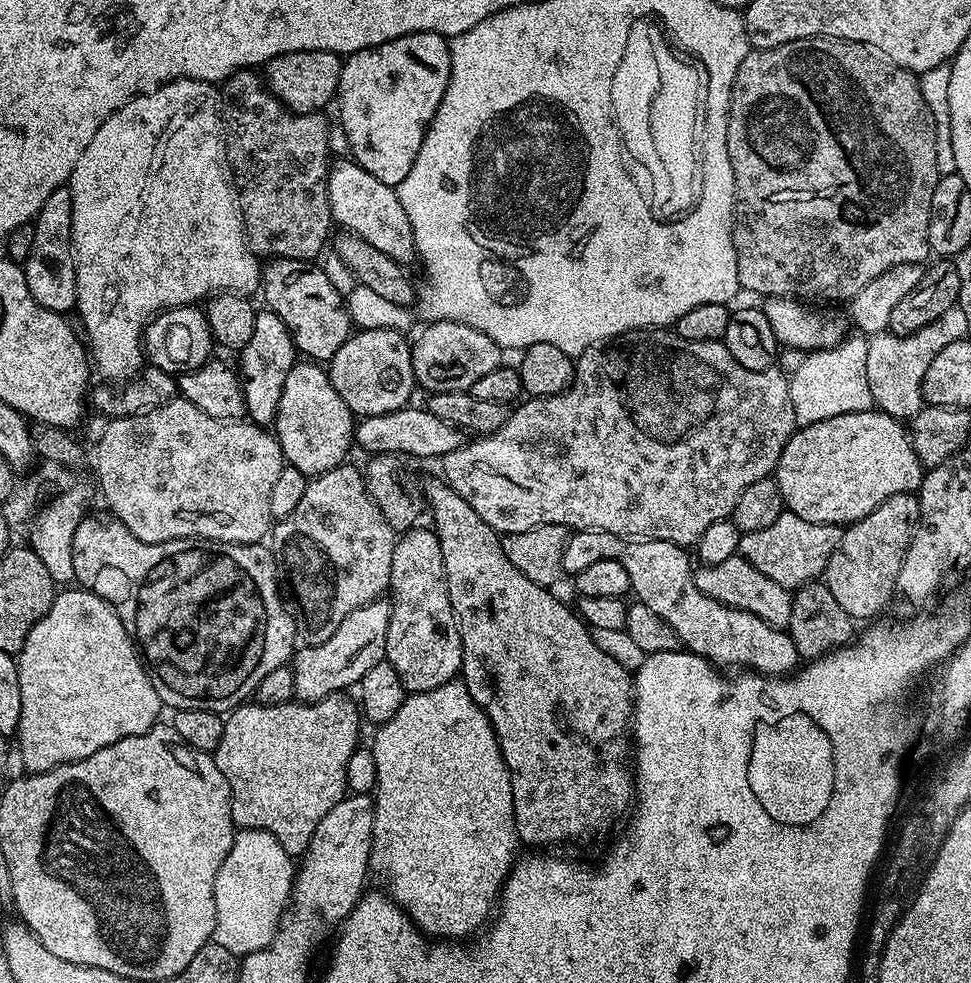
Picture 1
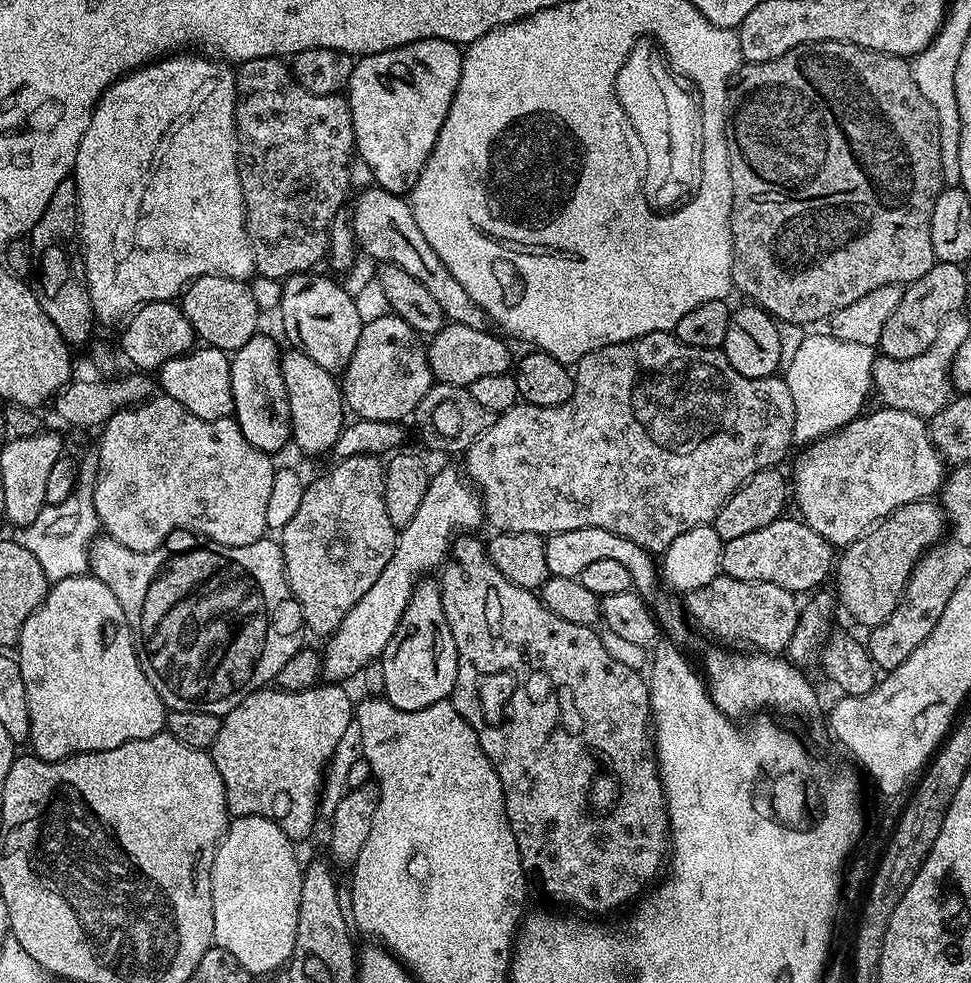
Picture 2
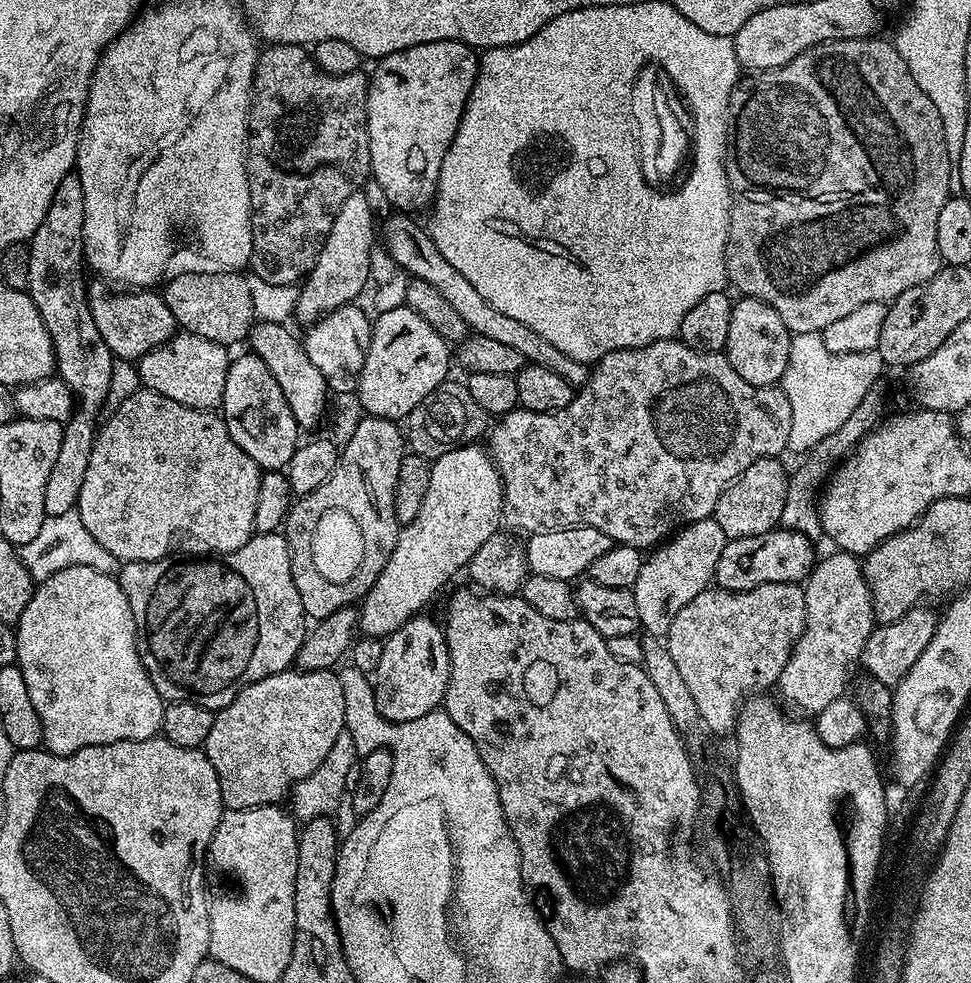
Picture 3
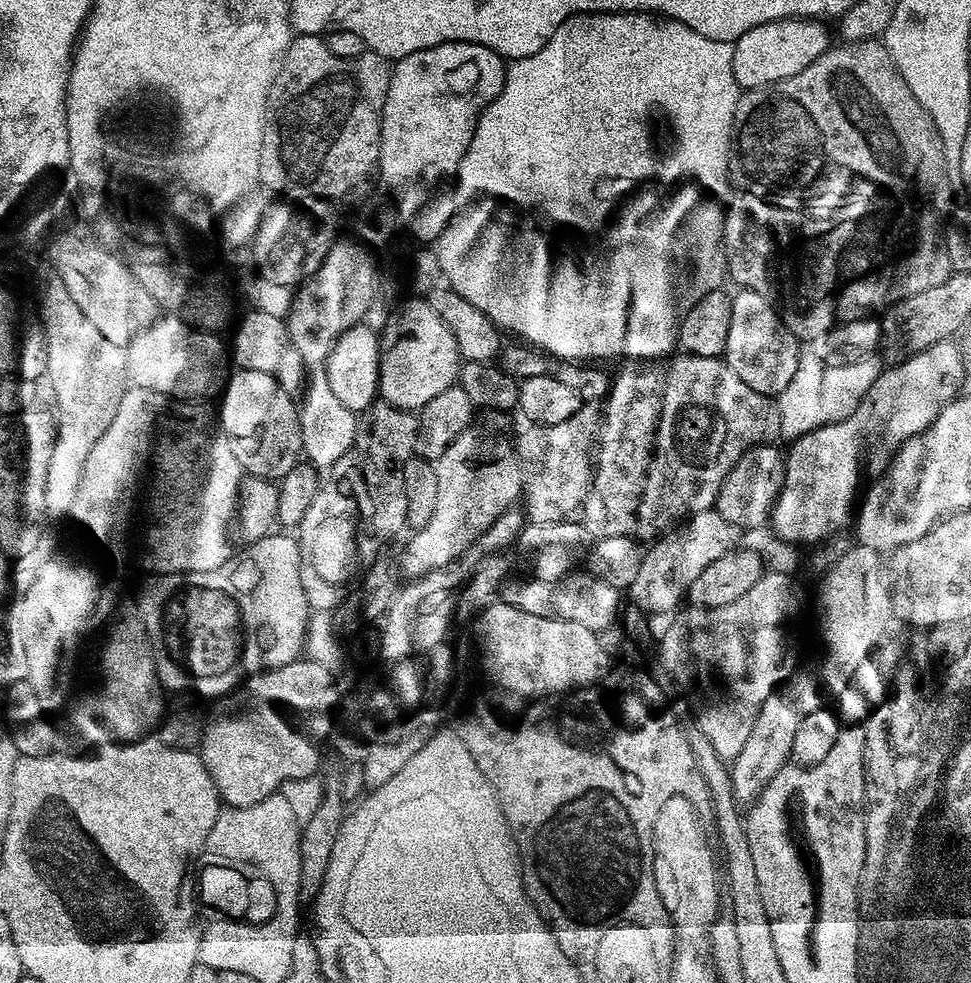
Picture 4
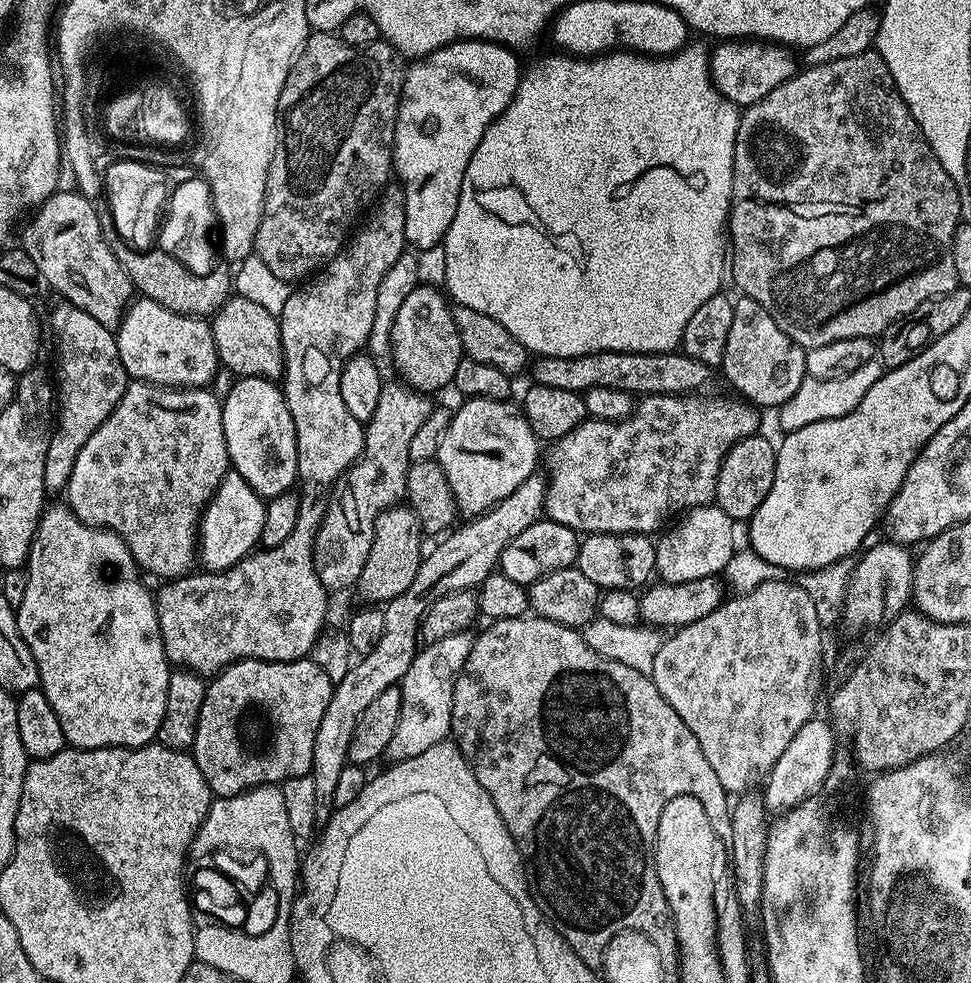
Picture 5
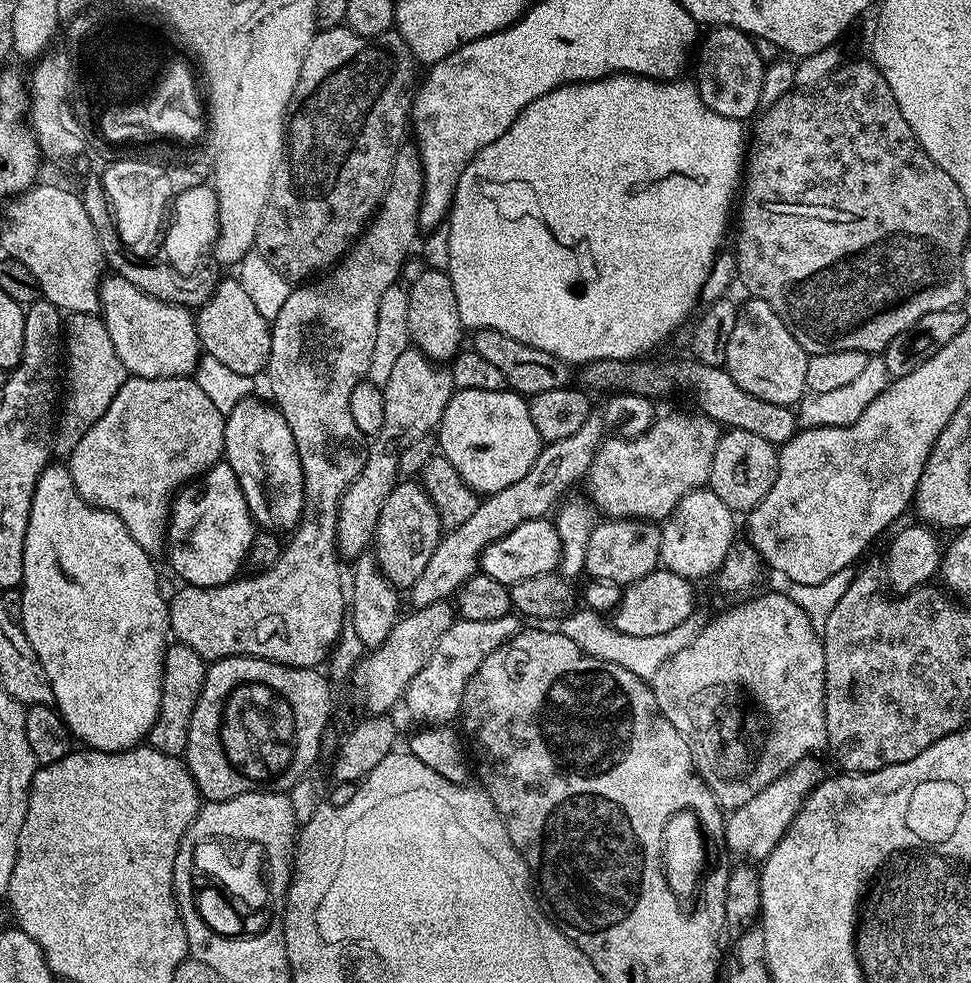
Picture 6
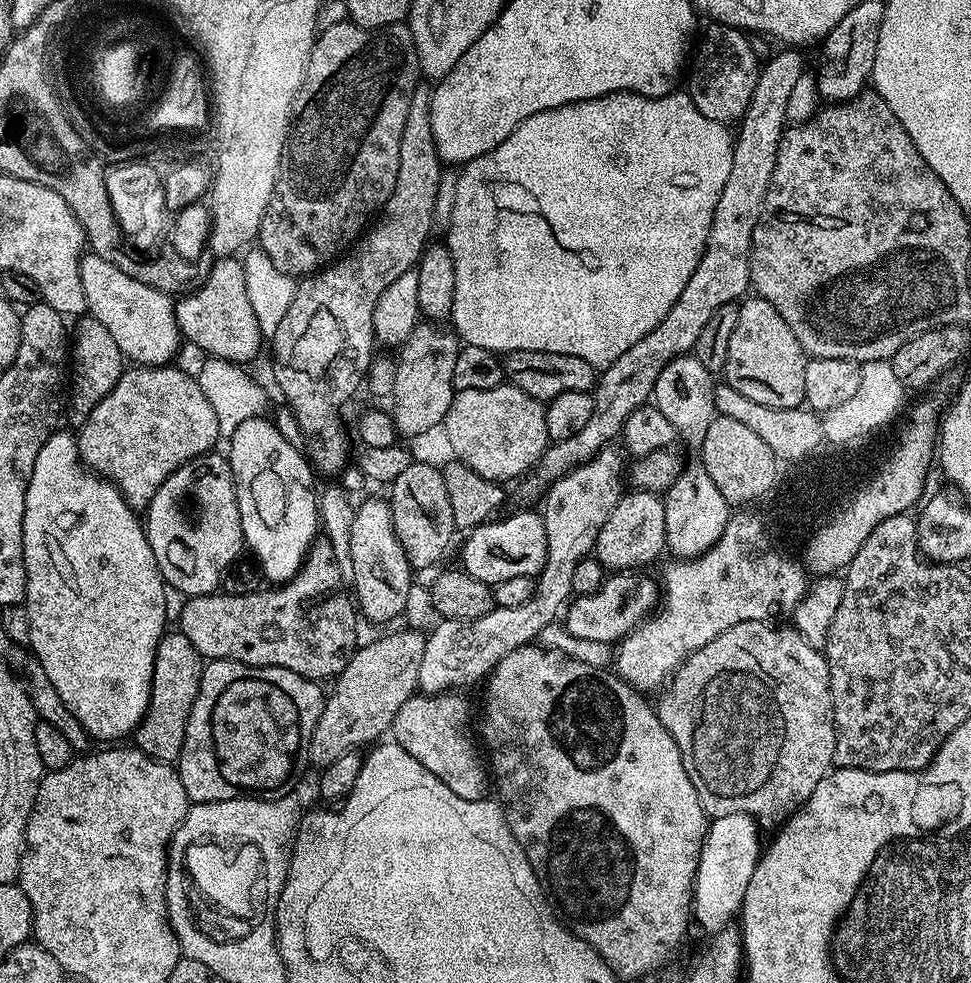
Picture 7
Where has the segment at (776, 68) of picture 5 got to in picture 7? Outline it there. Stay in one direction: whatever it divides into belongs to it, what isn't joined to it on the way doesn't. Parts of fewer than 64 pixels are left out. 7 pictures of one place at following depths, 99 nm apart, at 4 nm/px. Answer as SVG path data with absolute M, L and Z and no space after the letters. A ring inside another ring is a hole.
M715 22L707 26L709 28L704 32L704 41L701 44L699 41L698 51L695 53L696 65L692 68L692 77L688 80L686 91L694 106L698 106L698 110L702 110L706 118L731 125L739 121L750 106L750 98L754 98L754 86L760 77L762 64L761 61L756 61L756 52L748 41L751 39L741 29Z

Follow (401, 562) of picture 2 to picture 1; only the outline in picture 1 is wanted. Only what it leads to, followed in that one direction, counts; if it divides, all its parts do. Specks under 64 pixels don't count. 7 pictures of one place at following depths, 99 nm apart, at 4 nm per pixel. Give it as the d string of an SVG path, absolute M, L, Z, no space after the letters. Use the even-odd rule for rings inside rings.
M384 598L374 600L346 614L346 618L342 618L342 626L338 626L338 630L334 630L326 642L301 647L290 661L294 674L295 699L311 702L333 696L335 692L344 692L351 684L352 687L359 685L366 670L385 663L386 630L390 626L391 617L391 603Z

